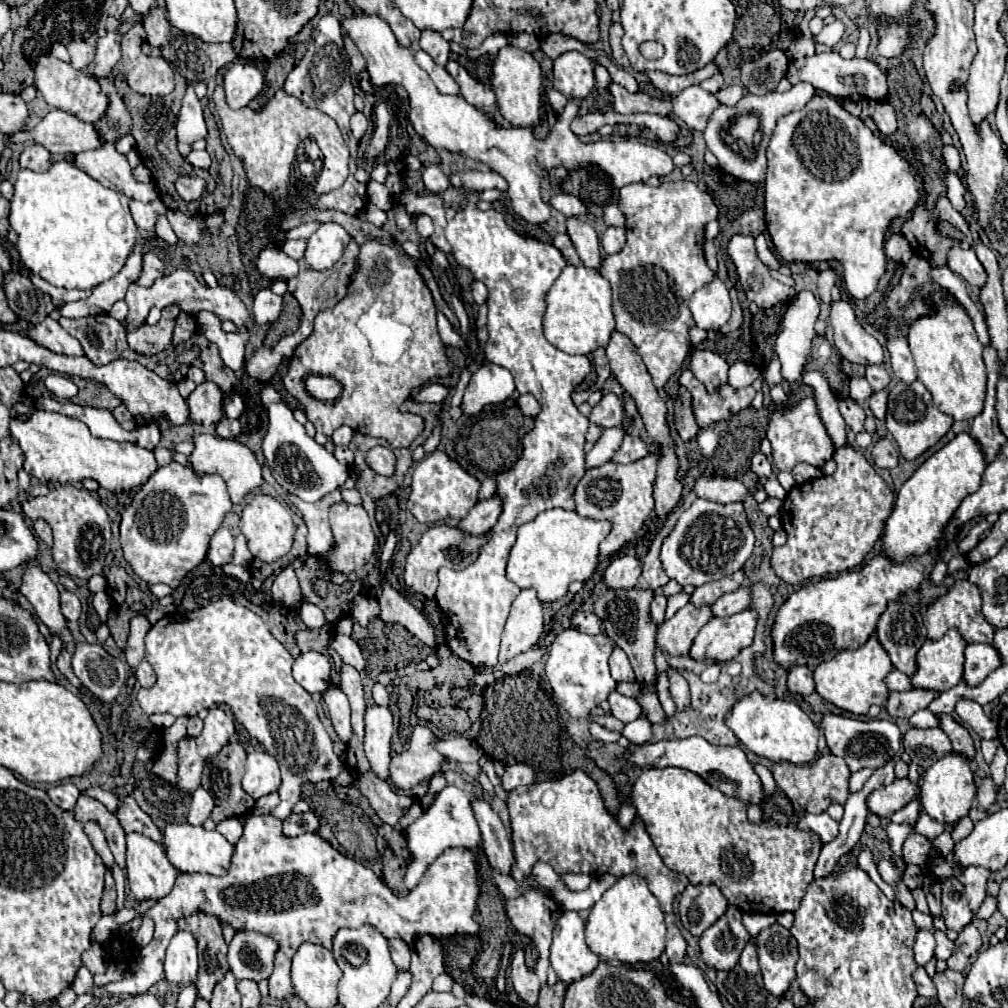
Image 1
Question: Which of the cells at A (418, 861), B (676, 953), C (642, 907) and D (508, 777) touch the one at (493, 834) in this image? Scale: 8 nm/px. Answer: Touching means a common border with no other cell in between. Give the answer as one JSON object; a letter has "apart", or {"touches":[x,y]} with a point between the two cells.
{"A":{"touches":[477,822]},"B":{"touches":[514,857]},"C":"apart","D":"apart"}

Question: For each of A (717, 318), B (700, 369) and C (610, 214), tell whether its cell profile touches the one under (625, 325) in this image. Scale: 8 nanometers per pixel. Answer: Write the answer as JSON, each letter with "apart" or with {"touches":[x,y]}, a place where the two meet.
{"A":{"touches":[692,295]},"B":{"touches":[689,340]},"C":{"touches":[622,213]}}

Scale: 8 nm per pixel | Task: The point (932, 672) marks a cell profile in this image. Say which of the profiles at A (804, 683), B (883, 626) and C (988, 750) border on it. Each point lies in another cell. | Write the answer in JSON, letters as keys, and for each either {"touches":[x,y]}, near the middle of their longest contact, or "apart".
{"A":"apart","B":{"touches":[915,655]},"C":"apart"}

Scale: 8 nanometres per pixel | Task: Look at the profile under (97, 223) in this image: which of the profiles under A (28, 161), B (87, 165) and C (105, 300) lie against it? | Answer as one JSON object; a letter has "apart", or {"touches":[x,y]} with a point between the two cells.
{"A":{"touches":[39,171]},"B":{"touches":[100,182]},"C":{"touches":[118,272]}}

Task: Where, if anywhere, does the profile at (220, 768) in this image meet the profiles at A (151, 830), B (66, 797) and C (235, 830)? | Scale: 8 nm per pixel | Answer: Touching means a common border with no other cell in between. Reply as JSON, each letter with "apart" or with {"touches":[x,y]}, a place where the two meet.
{"A":"apart","B":"apart","C":{"touches":[227,818]}}

